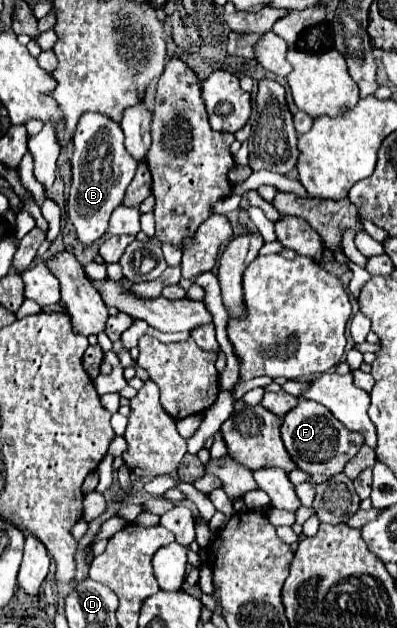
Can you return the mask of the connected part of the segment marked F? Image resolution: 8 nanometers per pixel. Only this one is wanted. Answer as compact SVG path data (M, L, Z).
M300 400L298 406L284 416L282 442L294 464L310 476L310 482L322 484L344 470L344 466L356 456L356 452L364 444L364 436L360 436L360 432L344 428L322 404Z

